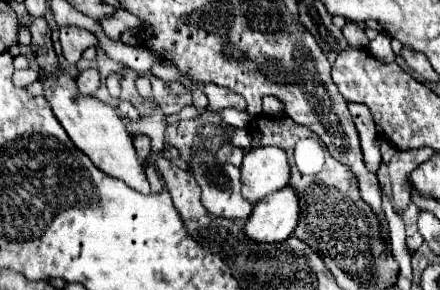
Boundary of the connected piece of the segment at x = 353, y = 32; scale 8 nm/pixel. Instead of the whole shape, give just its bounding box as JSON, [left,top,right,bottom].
[342,22,368,48]

